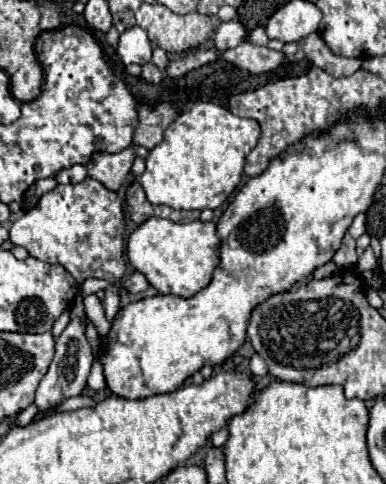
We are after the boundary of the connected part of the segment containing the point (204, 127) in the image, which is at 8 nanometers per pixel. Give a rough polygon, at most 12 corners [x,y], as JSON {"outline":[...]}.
{"outline":[[214,103],[178,115],[146,157],[152,205],[216,209],[260,137]]}

